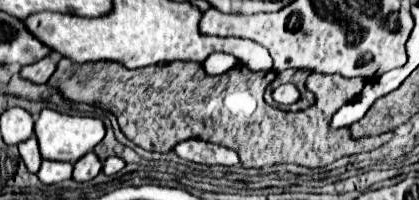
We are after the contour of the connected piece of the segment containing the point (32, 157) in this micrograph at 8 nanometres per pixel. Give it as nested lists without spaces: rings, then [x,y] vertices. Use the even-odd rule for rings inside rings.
[[[31,136],[29,140],[25,140],[23,144],[19,144],[19,152],[21,152],[21,158],[25,162],[25,166],[29,168],[31,174],[37,174],[39,168],[41,168],[41,154],[39,154],[39,144],[37,144],[37,138]]]

